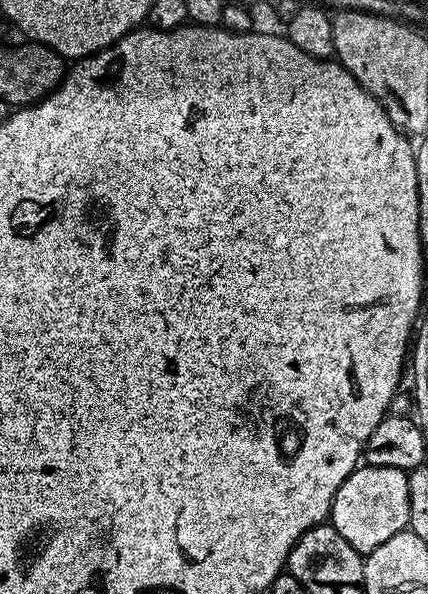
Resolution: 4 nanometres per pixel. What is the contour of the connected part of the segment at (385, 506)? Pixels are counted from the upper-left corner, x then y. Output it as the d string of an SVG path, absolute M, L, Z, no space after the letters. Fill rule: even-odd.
M361 465L342 481L332 502L330 522L354 549L361 553L373 551L382 541L390 541L394 533L408 527L410 517L410 485L408 472L389 467Z

